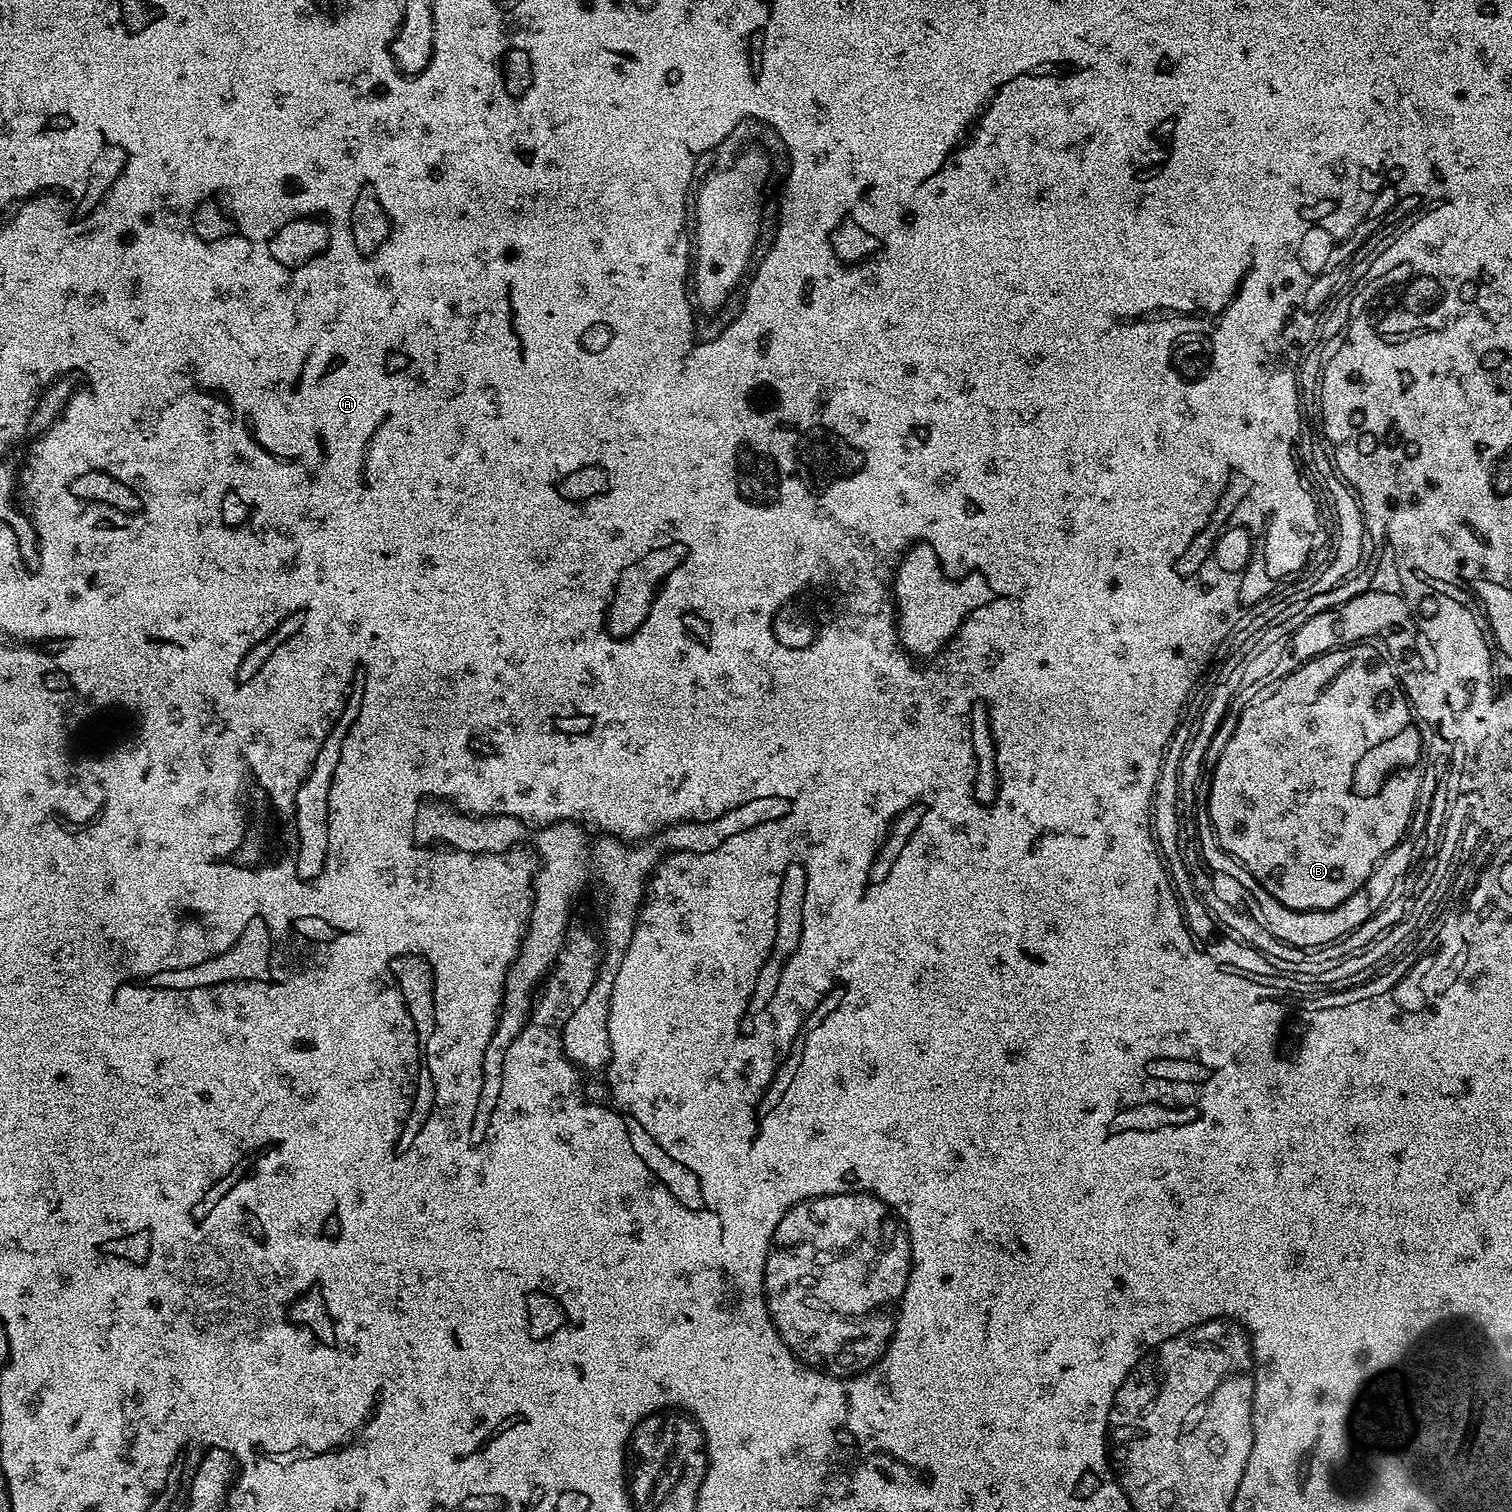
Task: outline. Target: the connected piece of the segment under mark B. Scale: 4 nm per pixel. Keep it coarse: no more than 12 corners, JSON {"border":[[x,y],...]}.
{"border":[[1382,665],[1241,710],[1216,841],[1337,908],[1412,823],[1424,728]]}

